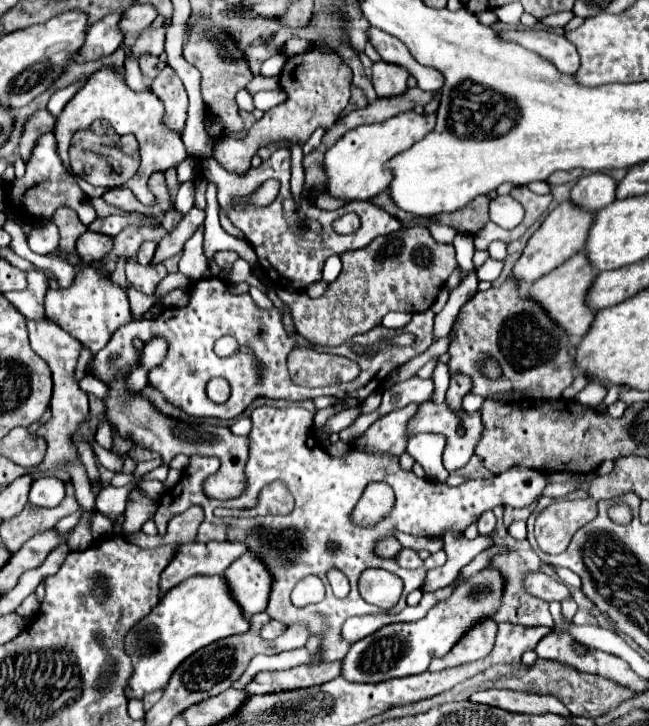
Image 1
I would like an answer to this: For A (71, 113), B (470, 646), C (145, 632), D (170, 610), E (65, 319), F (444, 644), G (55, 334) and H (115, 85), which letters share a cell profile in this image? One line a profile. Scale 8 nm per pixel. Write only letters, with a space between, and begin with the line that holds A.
A H
B
C D
E
F
G

